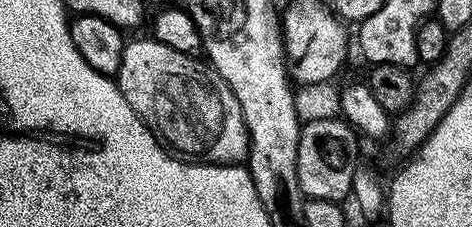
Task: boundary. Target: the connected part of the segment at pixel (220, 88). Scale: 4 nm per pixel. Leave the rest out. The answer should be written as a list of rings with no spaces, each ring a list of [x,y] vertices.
[[[152,37],[130,38],[123,49],[115,86],[158,144],[182,164],[241,165],[248,160],[249,134],[239,101],[208,62],[171,49]]]

